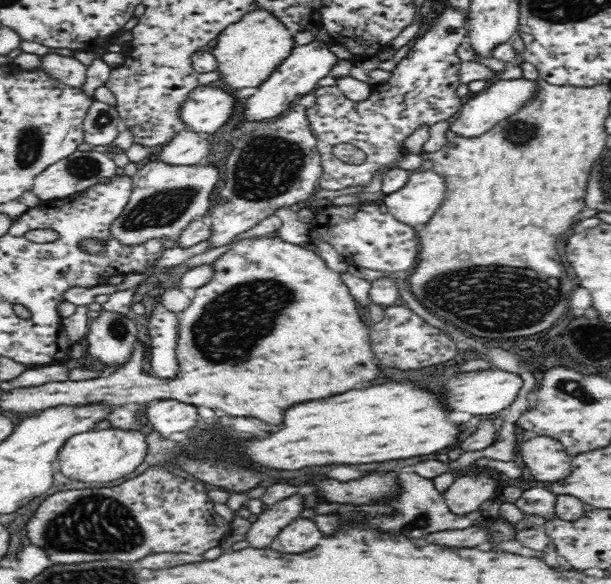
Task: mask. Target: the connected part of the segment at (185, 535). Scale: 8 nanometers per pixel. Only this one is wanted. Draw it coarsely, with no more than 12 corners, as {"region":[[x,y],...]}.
{"region":[[161,469],[56,492],[29,521],[53,563],[203,553],[231,523]]}

